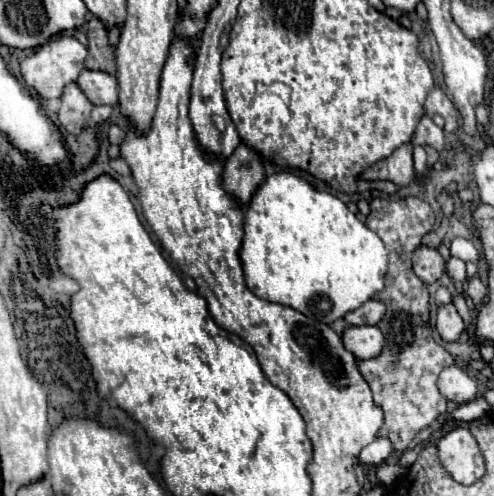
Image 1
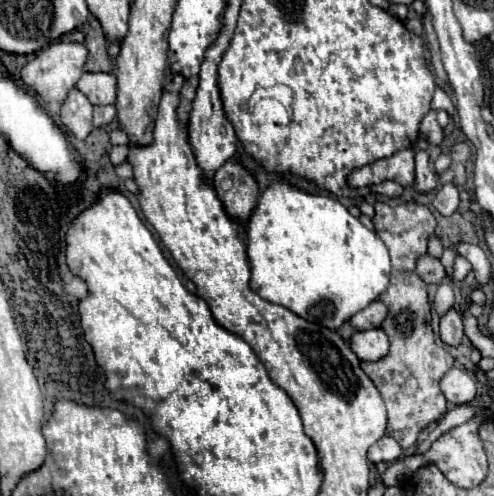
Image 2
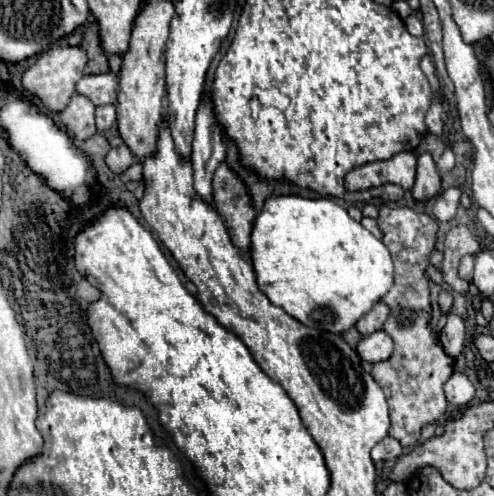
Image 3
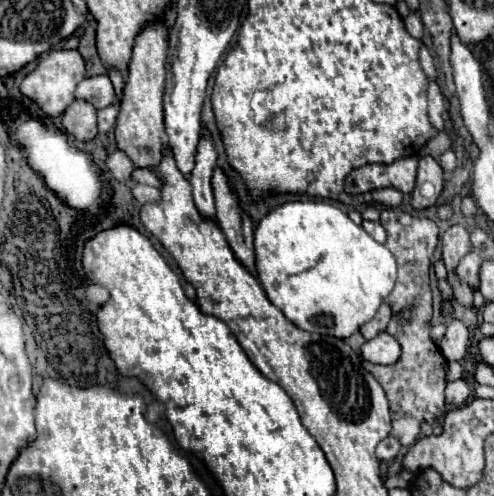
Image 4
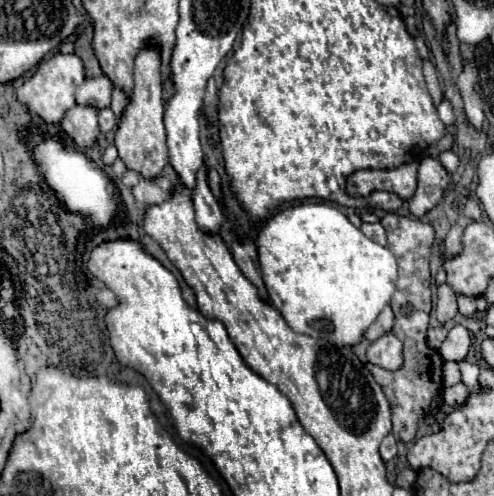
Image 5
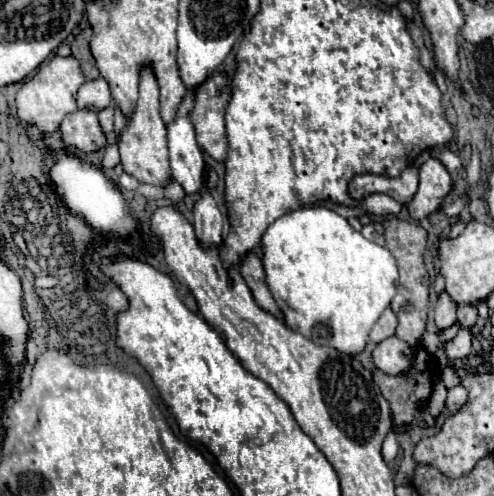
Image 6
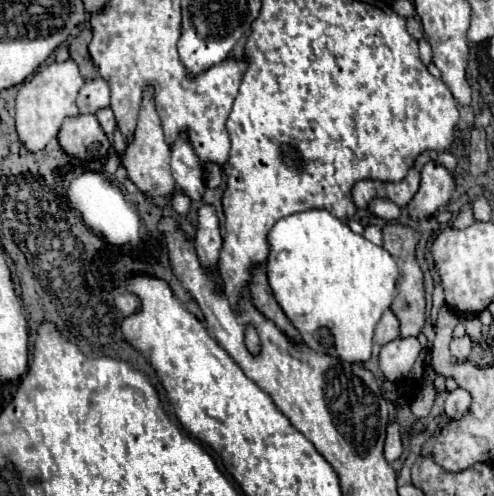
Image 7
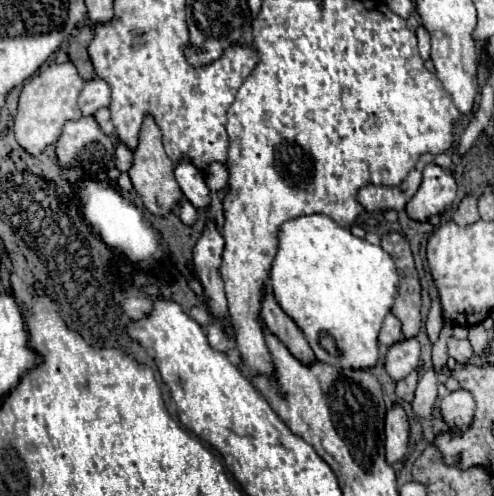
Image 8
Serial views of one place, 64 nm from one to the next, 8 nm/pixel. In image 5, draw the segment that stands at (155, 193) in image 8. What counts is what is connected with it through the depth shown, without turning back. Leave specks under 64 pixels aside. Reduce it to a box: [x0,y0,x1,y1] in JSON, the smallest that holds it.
[116,46,168,180]

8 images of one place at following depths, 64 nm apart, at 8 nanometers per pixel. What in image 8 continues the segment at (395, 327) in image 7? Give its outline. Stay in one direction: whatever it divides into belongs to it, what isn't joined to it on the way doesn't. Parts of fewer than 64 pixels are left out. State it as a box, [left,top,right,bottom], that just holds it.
[378,314,404,346]

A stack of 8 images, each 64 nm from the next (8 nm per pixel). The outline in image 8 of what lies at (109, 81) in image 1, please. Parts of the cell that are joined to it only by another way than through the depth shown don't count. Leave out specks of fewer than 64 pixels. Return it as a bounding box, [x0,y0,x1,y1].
[78,78,110,116]

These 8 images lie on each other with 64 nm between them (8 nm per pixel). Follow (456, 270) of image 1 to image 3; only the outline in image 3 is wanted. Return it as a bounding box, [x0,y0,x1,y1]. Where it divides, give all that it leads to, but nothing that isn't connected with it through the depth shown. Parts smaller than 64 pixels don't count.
[458,256,474,280]

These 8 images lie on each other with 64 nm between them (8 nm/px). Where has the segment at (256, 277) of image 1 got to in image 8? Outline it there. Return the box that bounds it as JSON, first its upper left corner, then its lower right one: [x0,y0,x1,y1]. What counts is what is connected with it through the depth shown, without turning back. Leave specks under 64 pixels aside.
[270,214,398,370]

